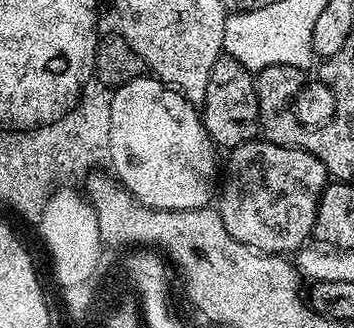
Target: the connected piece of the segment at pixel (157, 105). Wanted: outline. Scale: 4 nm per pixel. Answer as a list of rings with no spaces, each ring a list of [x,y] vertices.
[[[142,75],[125,84],[118,86],[112,93],[113,97],[108,100],[110,107],[110,127],[108,139],[109,165],[112,165],[114,176],[118,182],[126,189],[126,192],[132,194],[134,198],[149,209],[157,210],[193,210],[206,208],[214,198],[217,184],[219,181],[219,168],[217,169],[217,146],[209,137],[205,125],[201,121],[200,112],[196,106],[190,104],[180,92],[170,89],[168,85],[163,84],[160,80],[152,75]]]

